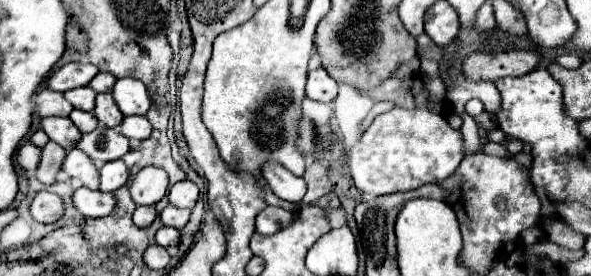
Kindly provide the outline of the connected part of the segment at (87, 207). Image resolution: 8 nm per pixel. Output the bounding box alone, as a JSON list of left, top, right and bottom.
[72,187,114,217]

